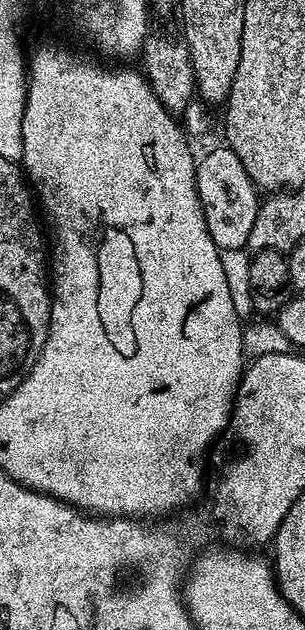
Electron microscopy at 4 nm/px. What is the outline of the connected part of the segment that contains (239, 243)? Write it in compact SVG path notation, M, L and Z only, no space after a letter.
M219 144L215 150L210 150L203 158L201 155L197 159L194 179L204 212L204 224L208 224L208 236L212 236L219 251L243 249L250 241L252 224L256 221L260 191L248 176L248 172L244 172L240 156L236 156L236 152L232 152L229 146Z

